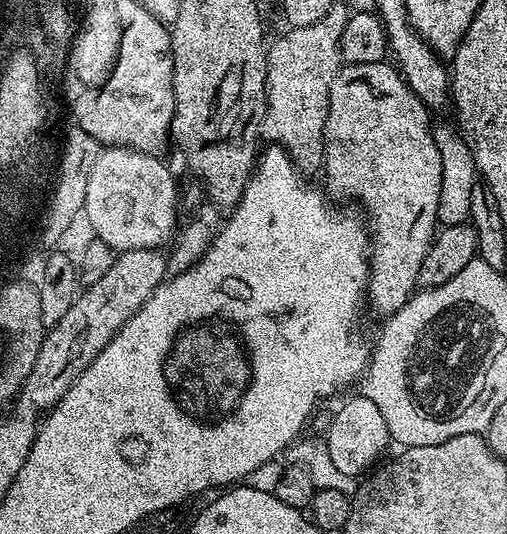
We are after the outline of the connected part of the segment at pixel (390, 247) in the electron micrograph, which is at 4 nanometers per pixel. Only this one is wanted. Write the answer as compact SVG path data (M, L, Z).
M381 62L379 64L348 64L347 66L341 67L340 73L334 78L334 86L330 86L328 113L326 114L326 126L324 127L324 162L322 165L322 177L324 176L325 182L328 183L328 188L326 187L327 195L332 198L335 198L336 195L340 195L349 196L352 200L361 200L361 202L364 203L365 210L368 211L368 216L366 215L366 227L370 233L370 275L368 277L368 287L366 289L366 300L369 305L372 303L373 306L381 312L381 317L384 318L397 312L397 310L406 303L408 297L411 296L413 292L417 291L420 271L422 270L422 258L426 258L426 250L430 250L432 238L438 231L436 211L438 210L438 198L440 197L440 191L442 190L442 158L438 158L438 146L436 145L433 125L428 125L430 109L412 93L412 89L409 88L408 83L406 83L403 76L400 75L399 67L393 66L391 63L389 64L390 65L388 65L388 62Z

